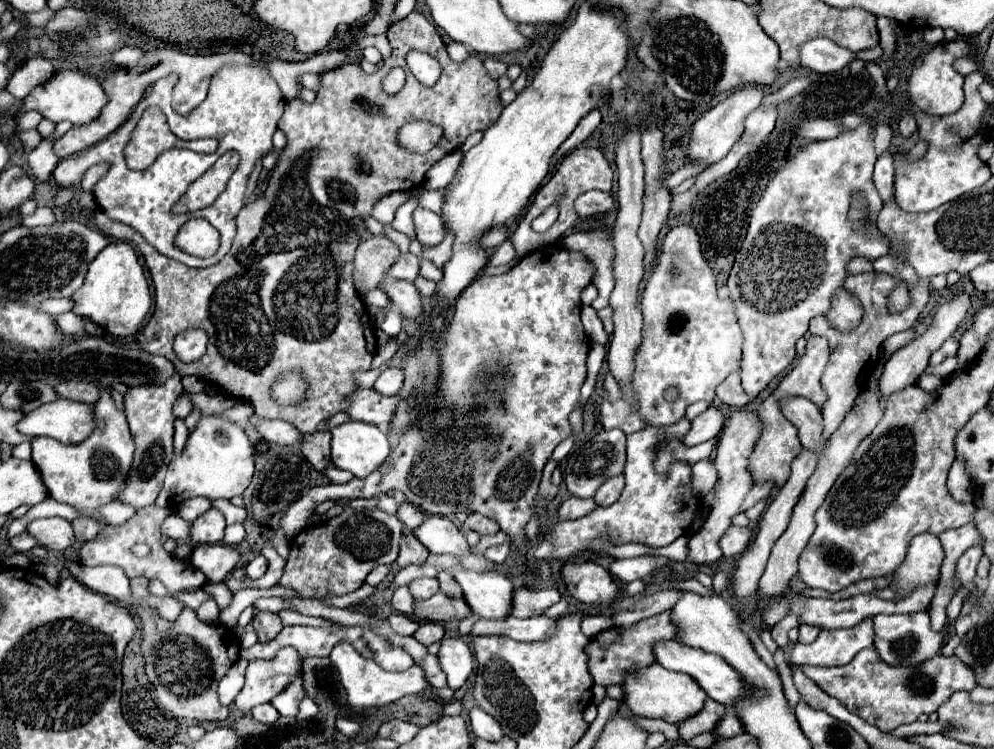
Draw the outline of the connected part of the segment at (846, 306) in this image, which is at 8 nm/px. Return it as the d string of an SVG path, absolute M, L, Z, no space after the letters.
M838 288L832 296L832 306L824 314L824 318L828 318L832 328L840 332L850 332L858 328L856 324L860 324L862 314L864 314L862 304L846 288Z

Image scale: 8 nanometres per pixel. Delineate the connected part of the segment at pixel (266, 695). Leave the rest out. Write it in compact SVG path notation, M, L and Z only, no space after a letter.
M292 646L280 648L272 660L250 662L246 668L246 684L234 702L238 710L248 714L254 706L270 702L296 676L300 662L302 658Z

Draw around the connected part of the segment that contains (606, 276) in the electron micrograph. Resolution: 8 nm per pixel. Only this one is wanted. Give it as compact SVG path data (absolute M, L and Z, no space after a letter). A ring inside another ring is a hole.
M614 224L600 226L592 232L572 232L562 240L562 246L568 250L586 250L586 256L596 264L596 276L592 284L598 288L598 298L592 302L594 310L602 310L604 306L608 306L608 298L614 288L612 234L614 234Z

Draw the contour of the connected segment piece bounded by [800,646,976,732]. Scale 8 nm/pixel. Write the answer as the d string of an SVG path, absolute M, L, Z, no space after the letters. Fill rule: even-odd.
M874 646L858 652L854 660L846 666L836 666L836 668L800 666L800 668L828 696L838 698L850 712L878 726L882 732L892 732L900 724L910 724L920 714L936 712L936 708L944 700L948 700L952 692L956 692L954 688L974 688L976 686L976 676L972 676L972 670L964 668L964 664L956 660L956 656L936 654L934 658L918 666L890 666L880 660L880 654Z

